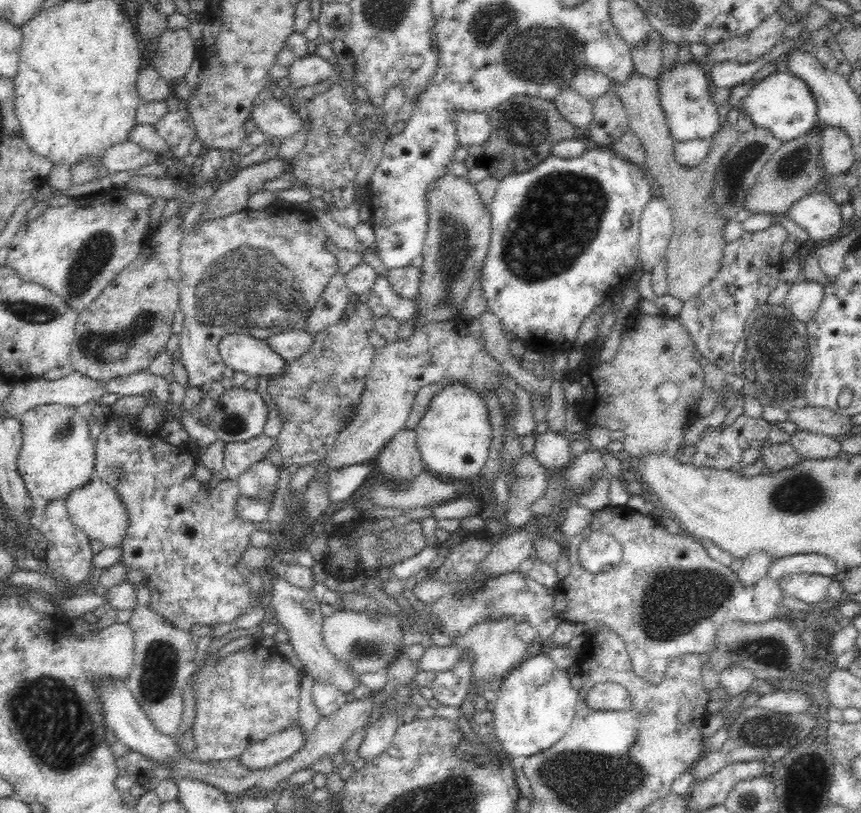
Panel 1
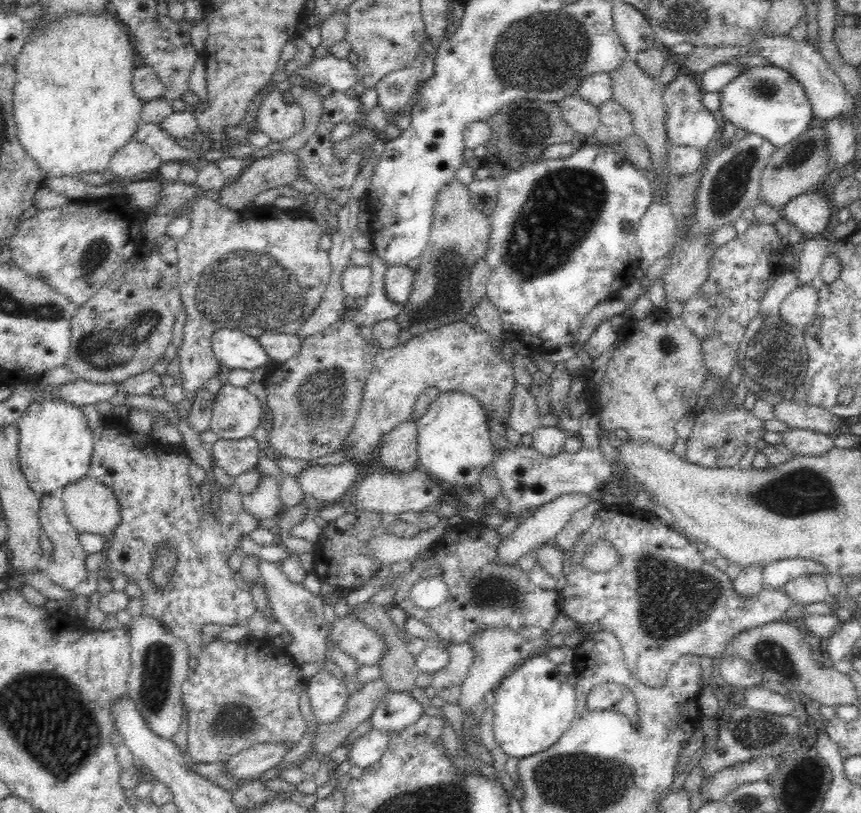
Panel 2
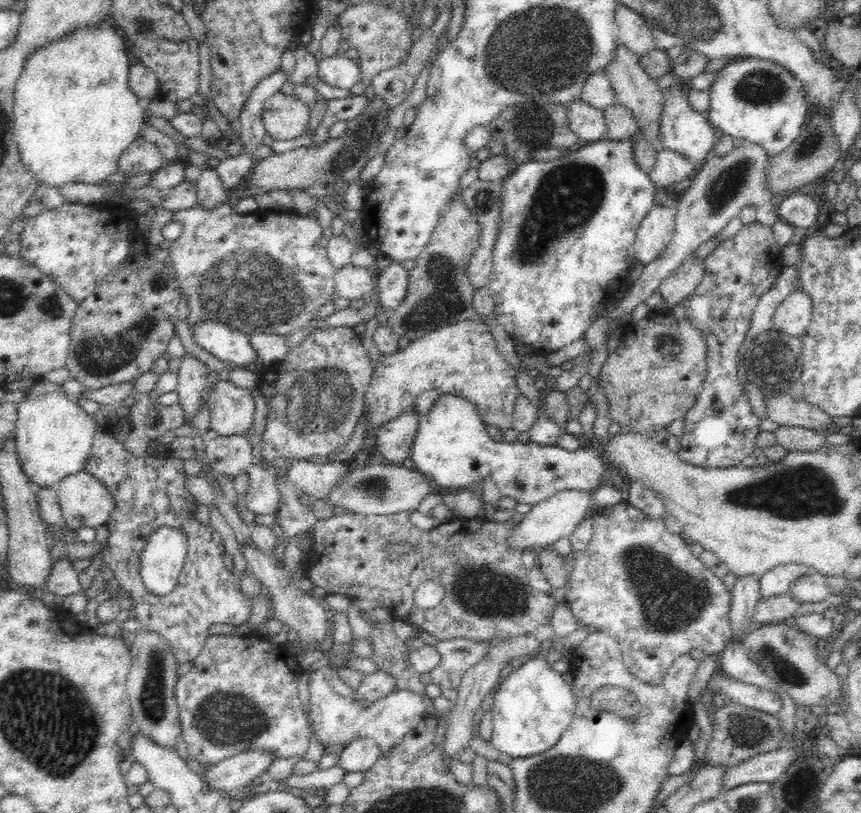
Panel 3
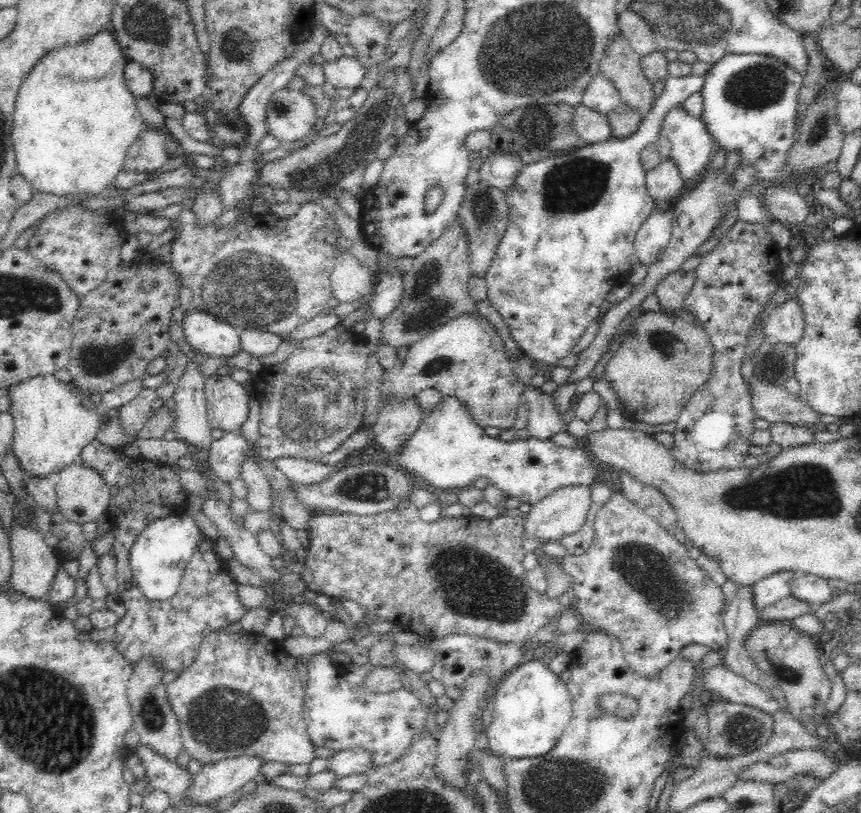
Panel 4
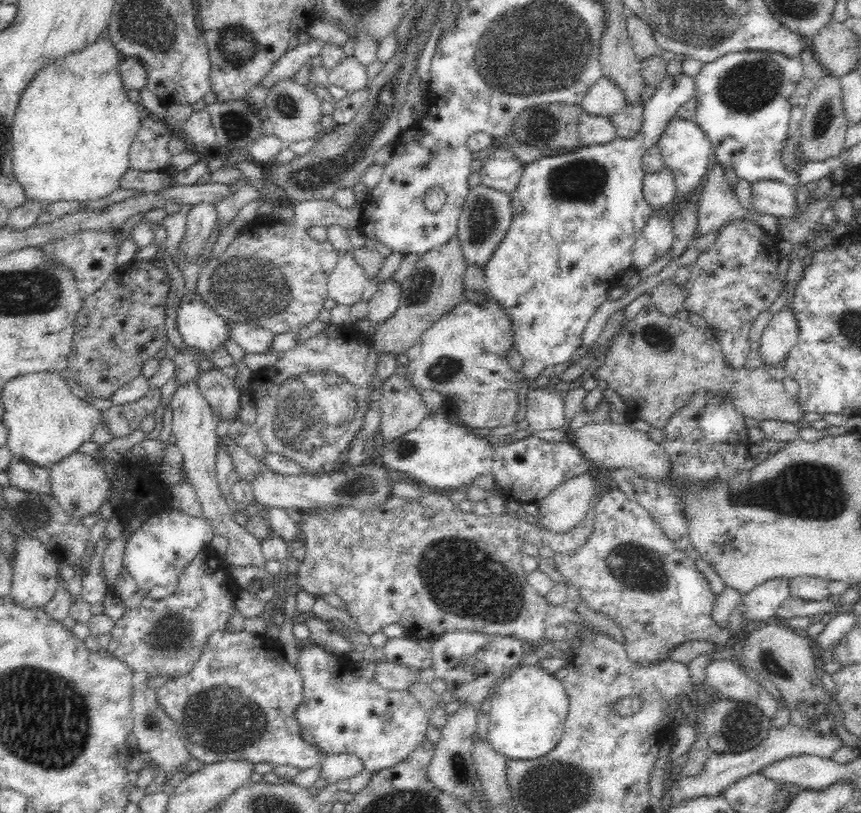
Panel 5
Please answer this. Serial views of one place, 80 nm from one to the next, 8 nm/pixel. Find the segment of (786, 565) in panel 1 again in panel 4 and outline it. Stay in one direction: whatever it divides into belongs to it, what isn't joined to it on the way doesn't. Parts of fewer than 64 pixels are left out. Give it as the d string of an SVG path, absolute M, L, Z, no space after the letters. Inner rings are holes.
M782 571L759 580L752 590L752 601L758 614L775 602L791 595L792 581L798 576L796 571Z

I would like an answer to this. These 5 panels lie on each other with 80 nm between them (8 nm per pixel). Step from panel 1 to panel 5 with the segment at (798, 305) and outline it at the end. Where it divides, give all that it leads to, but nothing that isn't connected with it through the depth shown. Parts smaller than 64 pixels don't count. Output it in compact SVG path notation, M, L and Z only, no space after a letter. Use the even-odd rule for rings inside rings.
M787 305L782 312L774 314L764 327L756 350L764 364L776 369L781 366L781 362L785 360L797 340L798 323Z

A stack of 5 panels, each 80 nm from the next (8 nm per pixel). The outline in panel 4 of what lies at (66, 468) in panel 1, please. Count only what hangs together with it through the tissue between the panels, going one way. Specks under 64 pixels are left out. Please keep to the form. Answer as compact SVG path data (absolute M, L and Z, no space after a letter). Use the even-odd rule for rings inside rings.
M40 374L28 380L8 387L7 397L10 401L8 413L14 423L13 442L7 449L12 452L24 471L34 476L52 476L60 472L66 464L81 460L80 452L84 446L95 439L102 418L107 416L108 410L99 407L86 407L82 405L81 397L74 394L67 382L60 381L54 374Z

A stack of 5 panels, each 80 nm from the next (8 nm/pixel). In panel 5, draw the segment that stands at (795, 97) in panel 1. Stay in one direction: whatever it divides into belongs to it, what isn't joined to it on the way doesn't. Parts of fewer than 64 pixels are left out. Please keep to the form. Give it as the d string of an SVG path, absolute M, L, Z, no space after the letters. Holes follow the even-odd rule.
M742 50L742 52L728 52L720 58L712 60L712 62L703 63L700 71L694 76L694 92L693 97L696 100L696 109L695 109L695 119L700 130L704 131L704 134L708 137L710 144L713 148L713 161L718 162L724 169L732 169L735 171L738 179L746 179L748 183L757 182L757 180L778 180L790 187L792 187L794 192L797 192L799 189L803 188L798 183L797 174L789 172L783 164L781 164L781 154L782 146L784 146L784 140L786 140L786 132L788 132L788 126L790 122L790 103L788 103L788 98L792 96L796 84L800 82L800 79L803 77L802 72L802 61L800 54L798 56L786 56L783 52L769 52L769 51L756 51L756 50Z

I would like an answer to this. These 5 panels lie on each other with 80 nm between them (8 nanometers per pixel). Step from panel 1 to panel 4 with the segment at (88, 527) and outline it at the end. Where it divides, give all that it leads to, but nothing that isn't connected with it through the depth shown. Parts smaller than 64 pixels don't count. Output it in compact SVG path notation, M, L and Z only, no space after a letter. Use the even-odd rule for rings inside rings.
M82 460L66 464L60 472L56 472L53 478L57 508L66 520L83 525L85 522L97 519L102 513L106 513L110 489L100 474L86 466Z

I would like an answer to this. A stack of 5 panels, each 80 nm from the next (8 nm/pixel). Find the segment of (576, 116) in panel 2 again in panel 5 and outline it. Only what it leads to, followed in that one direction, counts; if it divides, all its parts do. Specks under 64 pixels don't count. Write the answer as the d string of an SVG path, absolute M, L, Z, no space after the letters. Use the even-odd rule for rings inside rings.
M588 114L580 115L577 129L579 132L579 146L606 144L617 137L617 130L611 117L601 117Z

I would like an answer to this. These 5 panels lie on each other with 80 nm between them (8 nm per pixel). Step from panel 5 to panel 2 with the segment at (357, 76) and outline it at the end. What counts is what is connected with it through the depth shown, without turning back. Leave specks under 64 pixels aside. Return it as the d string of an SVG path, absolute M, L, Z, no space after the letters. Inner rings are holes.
M332 53L320 58L313 58L309 65L302 69L297 68L297 79L326 84L333 91L343 92L354 87L357 82L357 67L350 63L347 58L338 58Z

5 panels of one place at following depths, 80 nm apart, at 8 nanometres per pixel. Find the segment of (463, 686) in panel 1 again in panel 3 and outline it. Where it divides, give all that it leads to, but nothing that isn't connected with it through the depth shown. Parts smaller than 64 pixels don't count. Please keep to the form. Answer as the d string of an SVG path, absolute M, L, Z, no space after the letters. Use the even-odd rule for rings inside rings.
M452 638L440 640L434 646L441 660L430 672L431 683L442 689L444 697L455 702L464 674L476 664L480 664L484 658L488 658L490 642Z

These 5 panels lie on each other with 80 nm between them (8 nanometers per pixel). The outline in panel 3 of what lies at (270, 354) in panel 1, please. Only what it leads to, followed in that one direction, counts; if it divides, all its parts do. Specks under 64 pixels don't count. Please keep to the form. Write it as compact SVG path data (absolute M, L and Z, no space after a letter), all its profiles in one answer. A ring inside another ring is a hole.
M200 320L190 326L192 338L201 346L226 363L228 367L242 368L256 360L256 351L248 345L246 333L215 320Z

